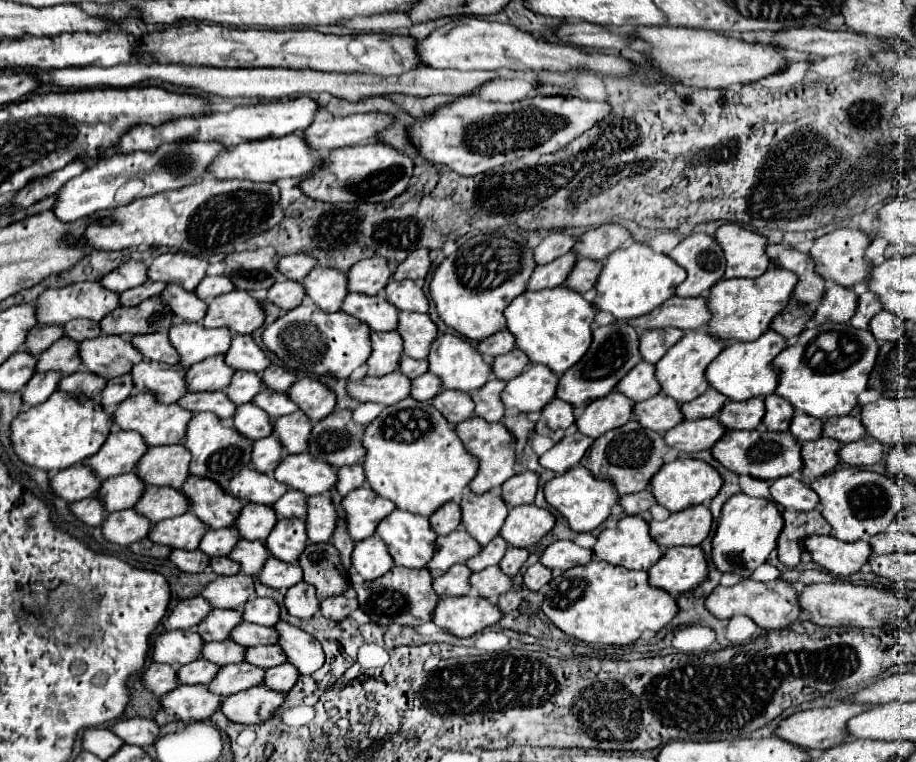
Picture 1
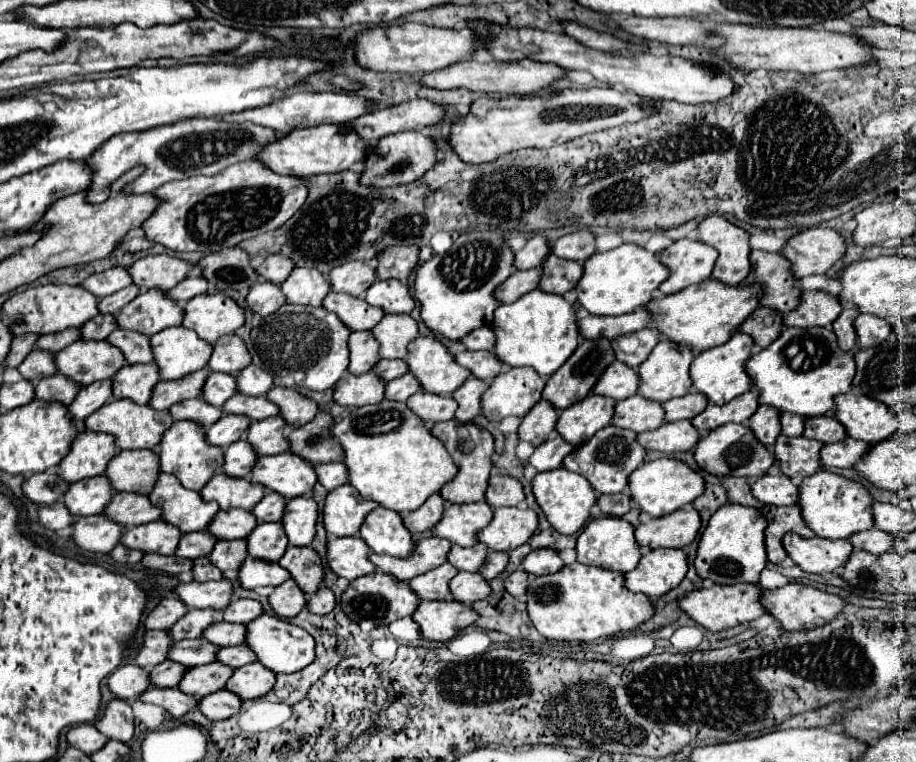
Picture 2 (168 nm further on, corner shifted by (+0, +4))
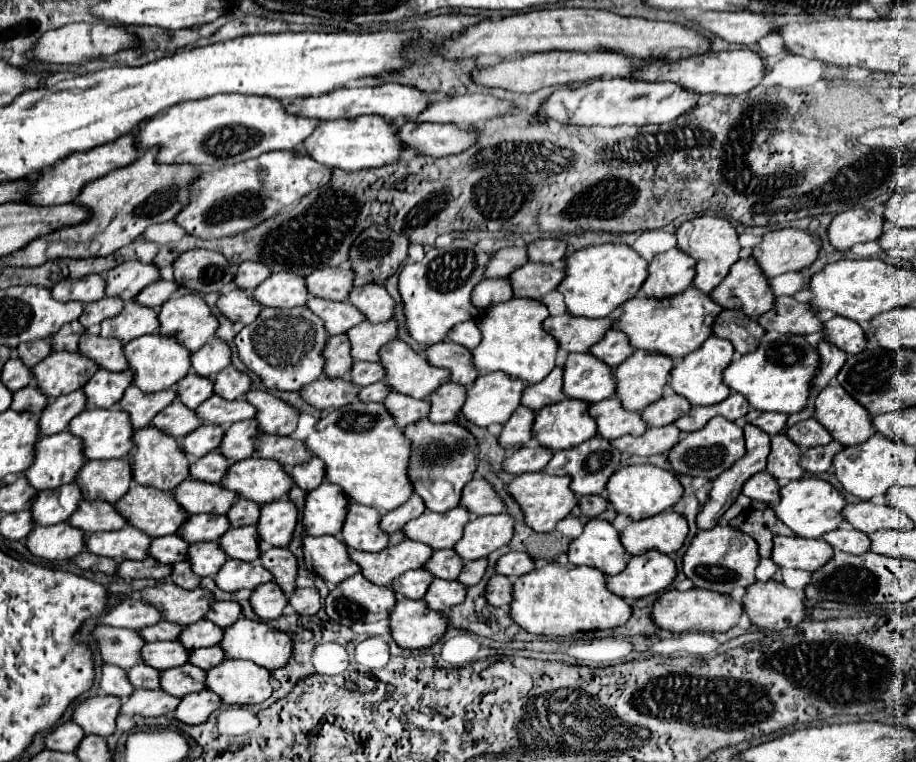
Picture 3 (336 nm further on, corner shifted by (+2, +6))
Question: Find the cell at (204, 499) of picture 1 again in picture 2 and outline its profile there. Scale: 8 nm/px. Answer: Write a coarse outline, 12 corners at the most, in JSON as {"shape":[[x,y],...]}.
{"shape":[[175,475],[149,497],[183,533],[207,529],[219,511]]}

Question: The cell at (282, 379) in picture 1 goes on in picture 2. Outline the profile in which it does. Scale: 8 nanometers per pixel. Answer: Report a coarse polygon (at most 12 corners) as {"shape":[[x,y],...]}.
{"shape":[[257,365],[237,373],[237,389],[245,395],[265,395],[273,375]]}

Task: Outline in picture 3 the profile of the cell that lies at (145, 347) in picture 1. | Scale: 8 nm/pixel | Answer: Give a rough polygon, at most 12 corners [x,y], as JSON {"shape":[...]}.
{"shape":[[85,331],[79,353],[107,371],[125,371],[117,339]]}

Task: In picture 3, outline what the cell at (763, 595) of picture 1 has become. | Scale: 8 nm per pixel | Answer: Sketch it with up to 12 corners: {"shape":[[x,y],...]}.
{"shape":[[669,589],[651,621],[669,633],[723,633],[741,603],[715,591]]}

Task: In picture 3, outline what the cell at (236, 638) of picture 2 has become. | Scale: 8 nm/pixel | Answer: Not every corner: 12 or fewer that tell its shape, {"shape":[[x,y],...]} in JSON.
{"shape":[[207,619],[185,627],[177,641],[189,651],[213,647],[221,629]]}

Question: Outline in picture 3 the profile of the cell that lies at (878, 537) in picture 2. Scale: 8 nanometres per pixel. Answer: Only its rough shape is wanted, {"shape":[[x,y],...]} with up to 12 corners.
{"shape":[[835,529],[823,539],[839,551],[863,555],[869,537],[857,529]]}

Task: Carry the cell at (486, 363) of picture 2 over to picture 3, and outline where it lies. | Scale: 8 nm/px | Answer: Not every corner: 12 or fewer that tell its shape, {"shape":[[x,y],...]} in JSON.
{"shape":[[439,341],[425,349],[433,367],[449,369],[449,381],[469,387],[477,373],[469,349]]}

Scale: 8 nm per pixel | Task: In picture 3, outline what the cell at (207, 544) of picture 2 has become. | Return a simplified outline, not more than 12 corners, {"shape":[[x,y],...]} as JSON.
{"shape":[[169,535],[153,539],[149,557],[159,563],[185,559],[187,543]]}

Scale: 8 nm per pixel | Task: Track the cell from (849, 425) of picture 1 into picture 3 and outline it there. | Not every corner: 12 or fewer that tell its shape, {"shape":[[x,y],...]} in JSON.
{"shape":[[815,419],[799,421],[785,435],[801,449],[831,443]]}

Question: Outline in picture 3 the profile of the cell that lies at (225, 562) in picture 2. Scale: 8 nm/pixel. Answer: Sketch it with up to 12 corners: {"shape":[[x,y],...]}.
{"shape":[[217,541],[189,545],[187,561],[197,577],[213,577],[227,559]]}

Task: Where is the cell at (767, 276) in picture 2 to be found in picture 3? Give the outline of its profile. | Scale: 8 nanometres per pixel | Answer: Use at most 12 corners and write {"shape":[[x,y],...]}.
{"shape":[[749,257],[709,293],[725,309],[757,319],[775,299]]}

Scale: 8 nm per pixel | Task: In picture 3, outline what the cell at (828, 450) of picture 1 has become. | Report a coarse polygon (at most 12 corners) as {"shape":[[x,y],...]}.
{"shape":[[785,433],[773,435],[767,473],[781,485],[801,479],[801,449]]}

